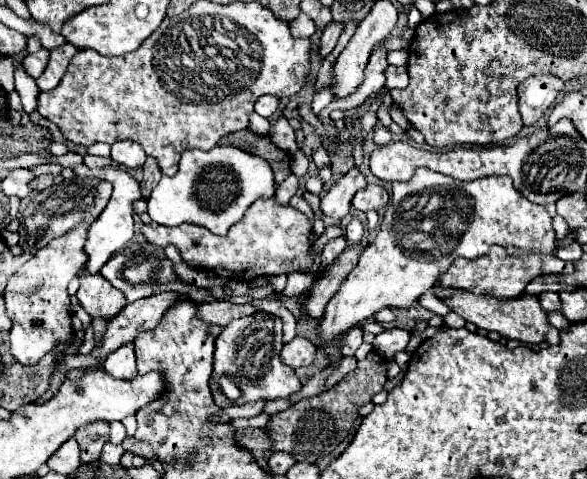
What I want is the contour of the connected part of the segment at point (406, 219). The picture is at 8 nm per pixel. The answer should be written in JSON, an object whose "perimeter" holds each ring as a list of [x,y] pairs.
{"perimeter":[[[420,168],[414,170],[414,176],[408,182],[392,184],[392,198],[386,206],[378,236],[374,242],[362,252],[354,270],[340,284],[338,292],[330,298],[324,316],[318,326],[318,350],[328,356],[328,366],[336,366],[344,356],[340,352],[344,336],[362,320],[374,316],[382,308],[410,308],[426,290],[438,284],[440,274],[448,270],[454,258],[474,260],[484,254],[490,246],[504,246],[508,254],[554,254],[554,230],[552,218],[546,212],[546,206],[532,204],[522,198],[508,176],[488,176],[474,182],[456,182],[444,174],[436,174],[432,170]]]}

